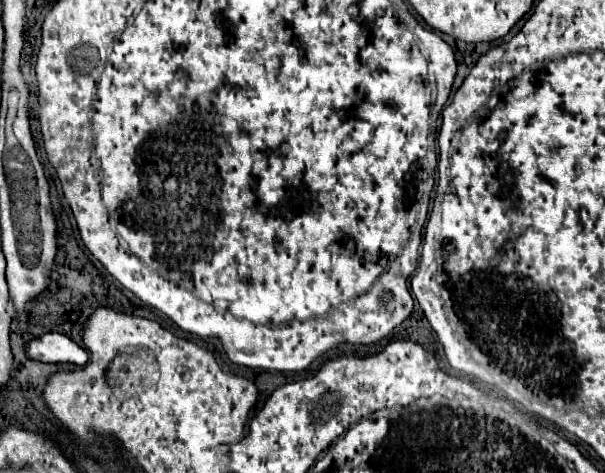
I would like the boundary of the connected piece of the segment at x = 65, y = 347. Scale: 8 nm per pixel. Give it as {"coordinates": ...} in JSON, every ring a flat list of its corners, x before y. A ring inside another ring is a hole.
{"coordinates":[[46,333,42,337,32,339,26,345,26,353,30,359,36,359,42,363,56,363,56,365,84,367,88,361,86,349,82,349,70,337,60,333]]}

